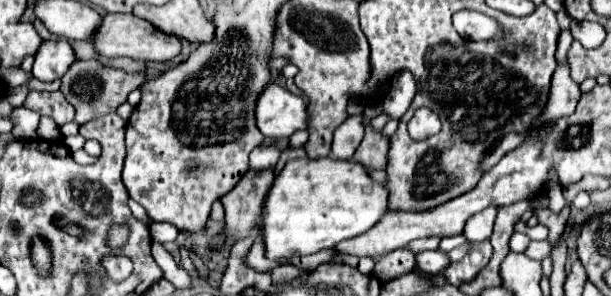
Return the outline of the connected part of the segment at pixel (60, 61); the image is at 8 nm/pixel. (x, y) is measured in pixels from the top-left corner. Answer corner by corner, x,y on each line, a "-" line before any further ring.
46,40
34,56
32,74
42,82
52,82
62,78
74,60
74,50
66,40

